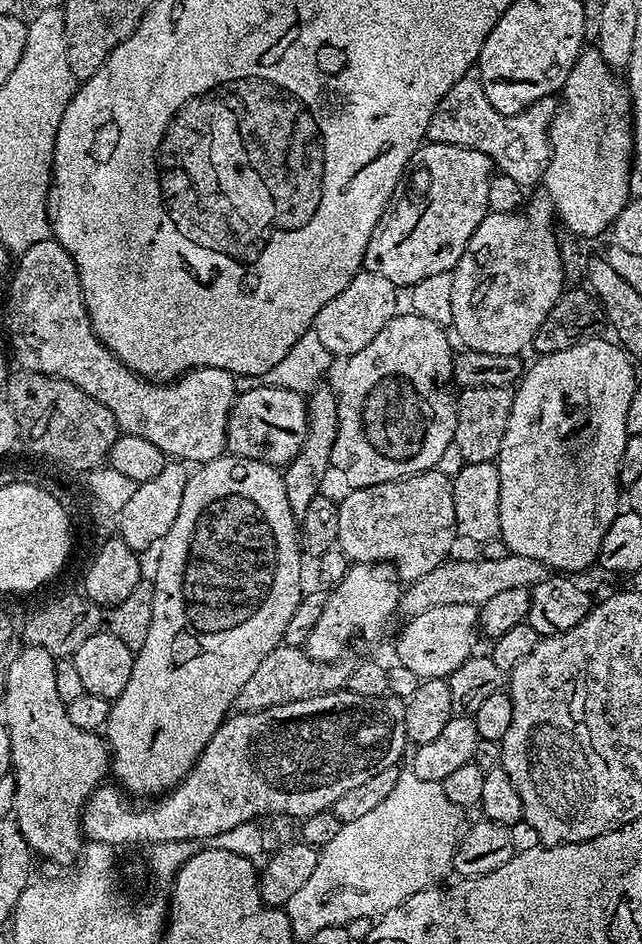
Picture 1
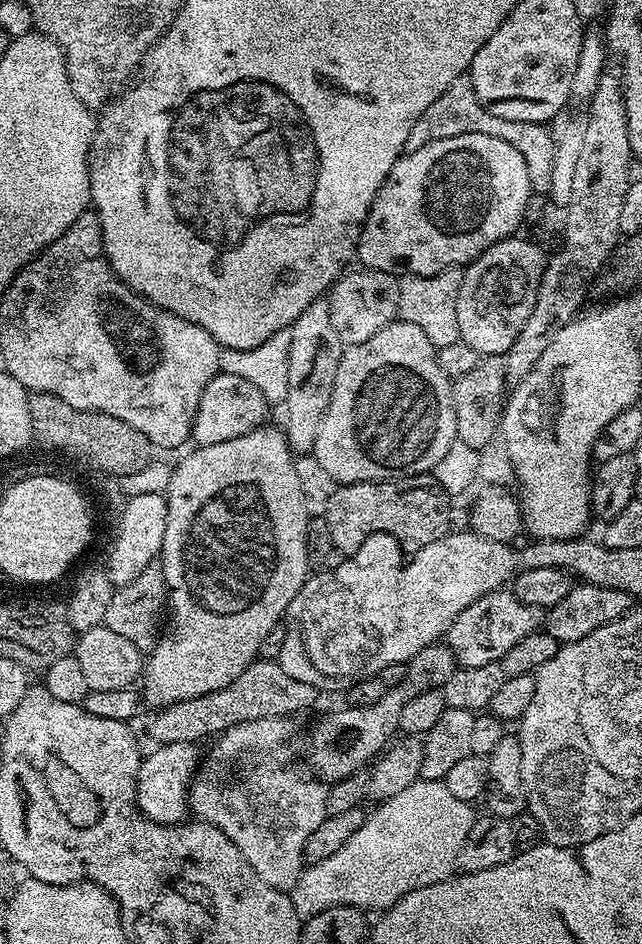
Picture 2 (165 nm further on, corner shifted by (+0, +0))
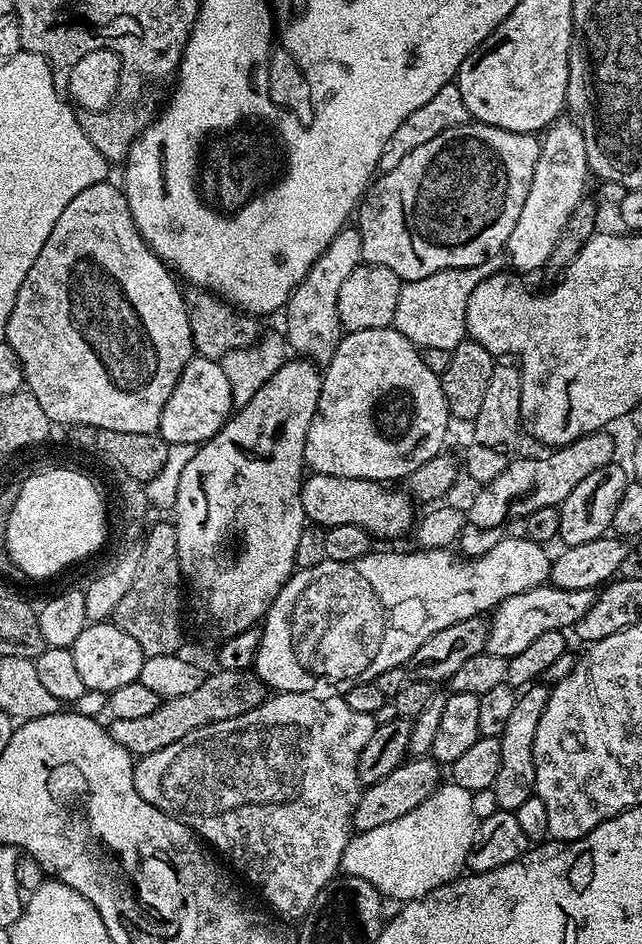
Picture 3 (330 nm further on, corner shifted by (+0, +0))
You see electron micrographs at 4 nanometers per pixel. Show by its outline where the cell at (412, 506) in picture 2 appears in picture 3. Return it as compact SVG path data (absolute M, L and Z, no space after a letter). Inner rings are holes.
M312 472L303 477L300 485L302 510L313 524L319 524L327 530L336 526L358 526L368 532L372 538L381 536L392 540L395 536L404 536L413 531L412 504L414 500L407 491L395 492L395 487L385 486L374 480L342 478L334 474Z

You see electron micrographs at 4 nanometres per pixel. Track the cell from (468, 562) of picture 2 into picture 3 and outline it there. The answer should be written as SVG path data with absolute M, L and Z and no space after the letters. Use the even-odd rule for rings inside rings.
M505 535L496 546L487 550L481 556L461 558L455 551L448 548L430 548L415 550L416 552L377 552L372 550L368 555L358 557L354 561L336 562L324 559L322 563L313 568L302 568L293 571L292 577L285 582L278 598L270 606L262 621L260 633L262 642L258 646L254 671L259 680L269 689L276 692L311 692L323 690L328 694L343 694L350 690L350 686L358 686L362 682L375 682L383 671L391 667L407 665L408 660L438 630L446 630L446 626L454 626L454 622L462 622L466 618L484 616L491 613L506 598L514 598L514 594L522 594L526 590L534 590L537 586L548 580L548 571L552 568L549 549L545 545L527 538L512 538Z

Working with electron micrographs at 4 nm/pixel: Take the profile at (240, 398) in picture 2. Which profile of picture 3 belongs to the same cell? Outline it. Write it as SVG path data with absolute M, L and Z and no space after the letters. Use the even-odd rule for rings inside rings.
M196 354L186 362L174 386L174 394L166 398L158 434L167 444L190 443L199 446L220 433L233 411L231 386L223 373L221 361Z

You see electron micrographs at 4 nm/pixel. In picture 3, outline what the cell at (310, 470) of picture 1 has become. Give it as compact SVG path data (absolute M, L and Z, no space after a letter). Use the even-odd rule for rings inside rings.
M346 226L322 250L320 257L310 266L306 278L292 292L286 307L283 309L284 328L287 347L297 357L311 360L317 366L326 366L330 358L334 358L334 350L338 350L342 329L338 318L338 290L342 290L346 278L354 274L354 270L362 263L362 238L356 226Z

